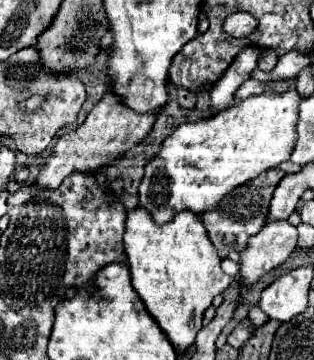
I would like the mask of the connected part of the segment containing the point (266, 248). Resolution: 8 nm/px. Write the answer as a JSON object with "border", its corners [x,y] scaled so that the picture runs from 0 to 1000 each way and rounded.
{"border":[[[854,617],[790,667],[783,694],[764,700],[758,778],[777,806],[796,806],[841,761],[885,744],[943,694],[949,644],[904,617]]]}

